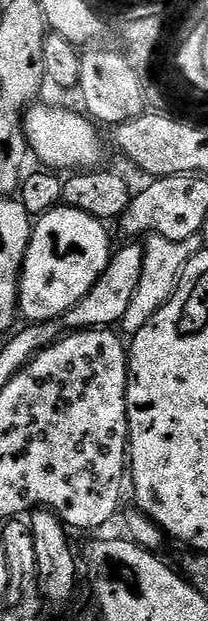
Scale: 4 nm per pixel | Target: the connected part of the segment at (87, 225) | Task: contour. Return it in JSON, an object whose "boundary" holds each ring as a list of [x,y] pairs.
{"boundary":[[[66,205],[57,206],[49,213],[38,216],[23,262],[23,274],[19,277],[19,314],[28,324],[60,320],[97,285],[98,279],[110,265],[113,254],[111,235],[107,232],[107,227],[104,220],[89,217],[89,213],[81,213],[81,209]]]}

